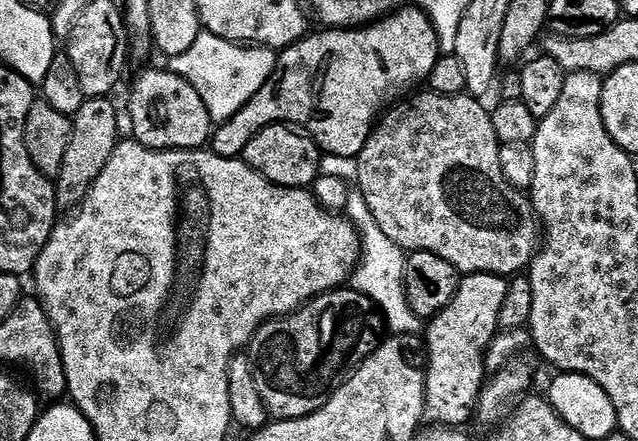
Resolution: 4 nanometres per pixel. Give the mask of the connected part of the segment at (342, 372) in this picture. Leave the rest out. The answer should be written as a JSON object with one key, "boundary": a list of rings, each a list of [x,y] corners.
{"boundary":[[[354,287],[321,293],[294,313],[260,325],[249,342],[249,357],[268,414],[285,421],[313,415],[325,407],[356,362],[362,363],[375,354],[383,329],[385,318],[379,306]]]}

